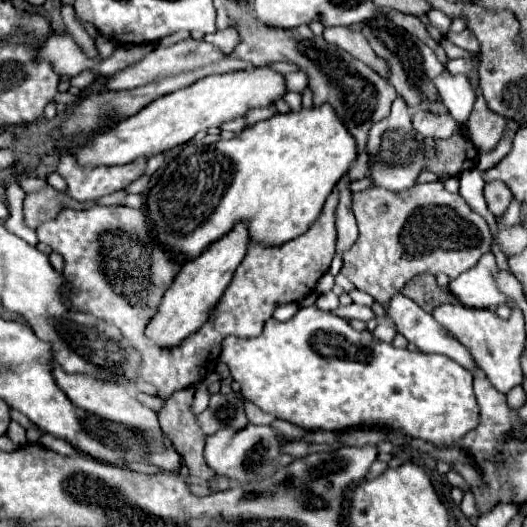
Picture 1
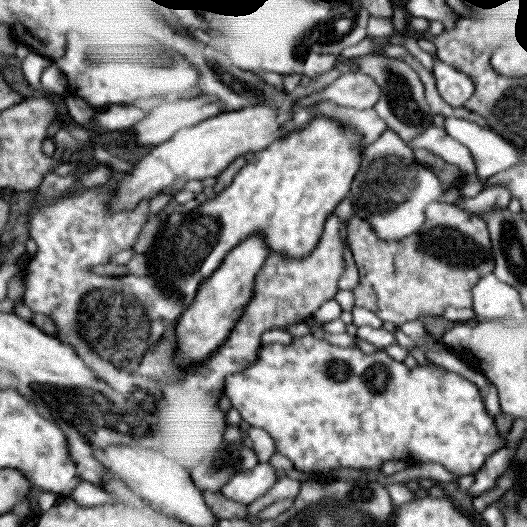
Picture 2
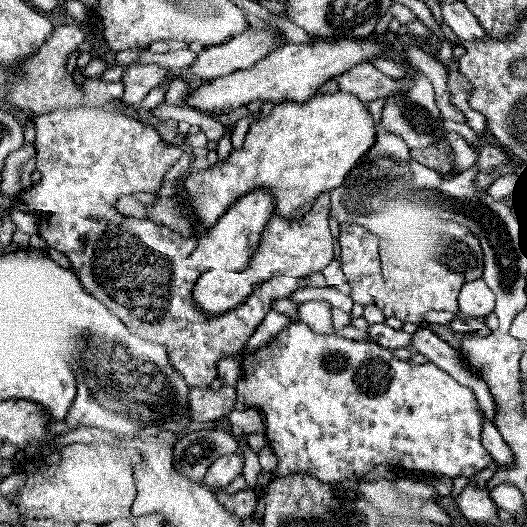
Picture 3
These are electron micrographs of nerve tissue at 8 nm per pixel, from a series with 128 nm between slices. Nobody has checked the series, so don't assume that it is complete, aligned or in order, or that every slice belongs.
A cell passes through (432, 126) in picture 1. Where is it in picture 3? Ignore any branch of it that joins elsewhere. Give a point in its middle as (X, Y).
(465, 157)

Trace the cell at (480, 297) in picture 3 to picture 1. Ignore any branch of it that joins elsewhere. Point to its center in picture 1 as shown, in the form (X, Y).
(478, 289)

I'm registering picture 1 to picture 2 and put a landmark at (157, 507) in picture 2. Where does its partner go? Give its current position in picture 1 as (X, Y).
(143, 463)

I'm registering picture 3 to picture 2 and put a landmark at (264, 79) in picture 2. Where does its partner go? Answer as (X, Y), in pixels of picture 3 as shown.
(284, 39)

